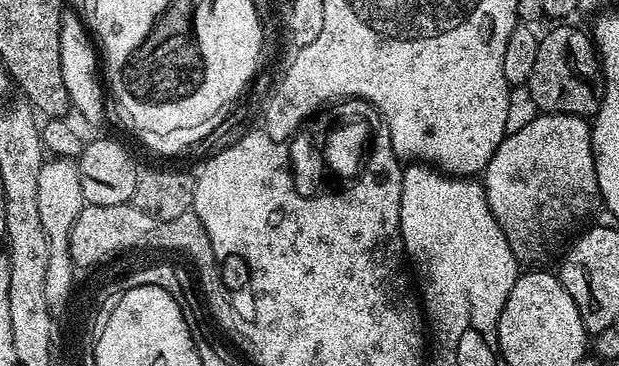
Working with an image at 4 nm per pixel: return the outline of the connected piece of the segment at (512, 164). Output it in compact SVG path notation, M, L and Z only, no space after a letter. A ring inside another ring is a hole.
M541 112L522 131L505 136L484 169L482 184L490 211L498 227L502 227L514 255L518 259L542 256L567 229L574 228L576 221L591 211L592 204L597 204L600 188L594 167L591 124L573 113Z

